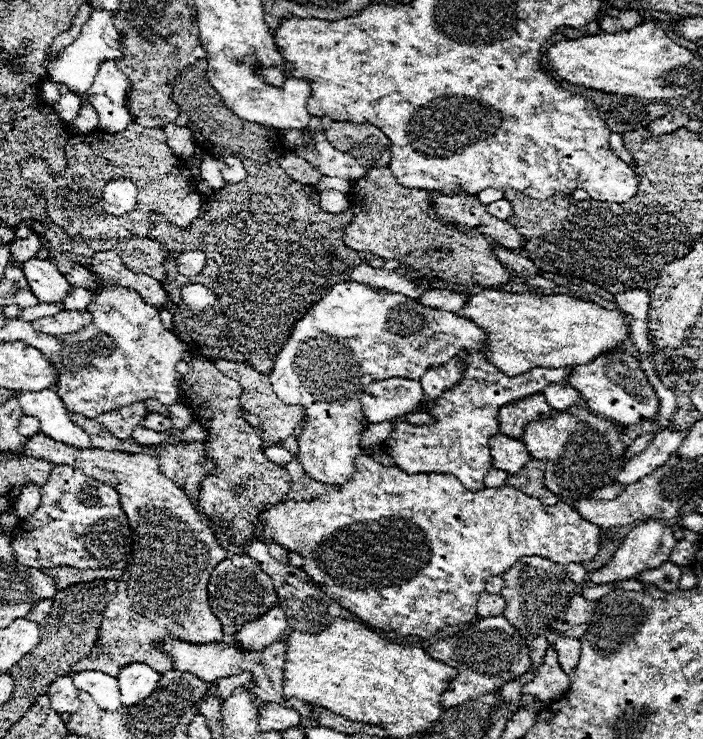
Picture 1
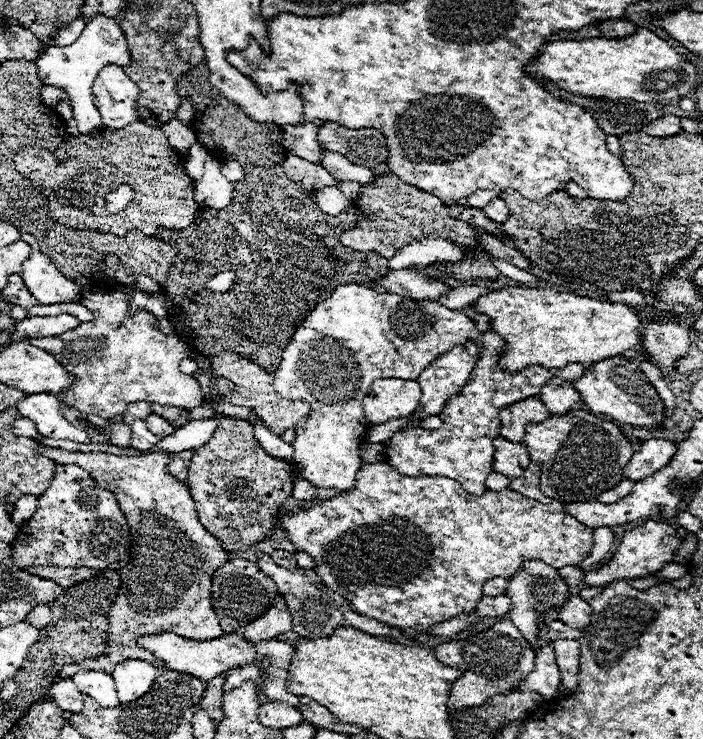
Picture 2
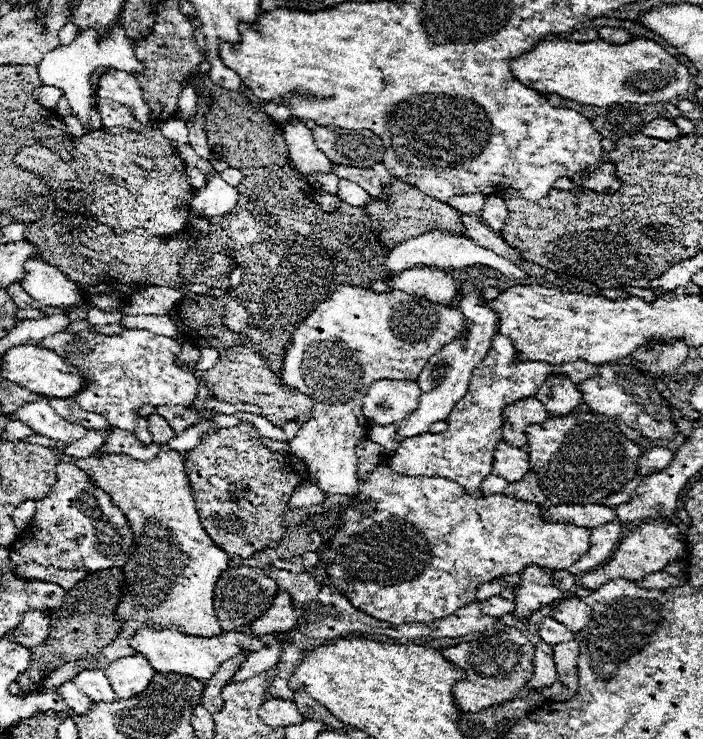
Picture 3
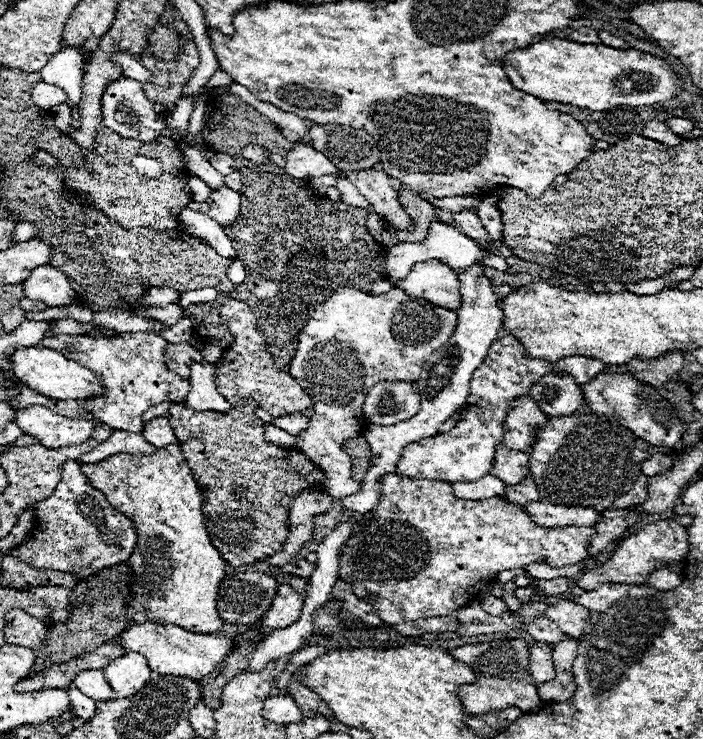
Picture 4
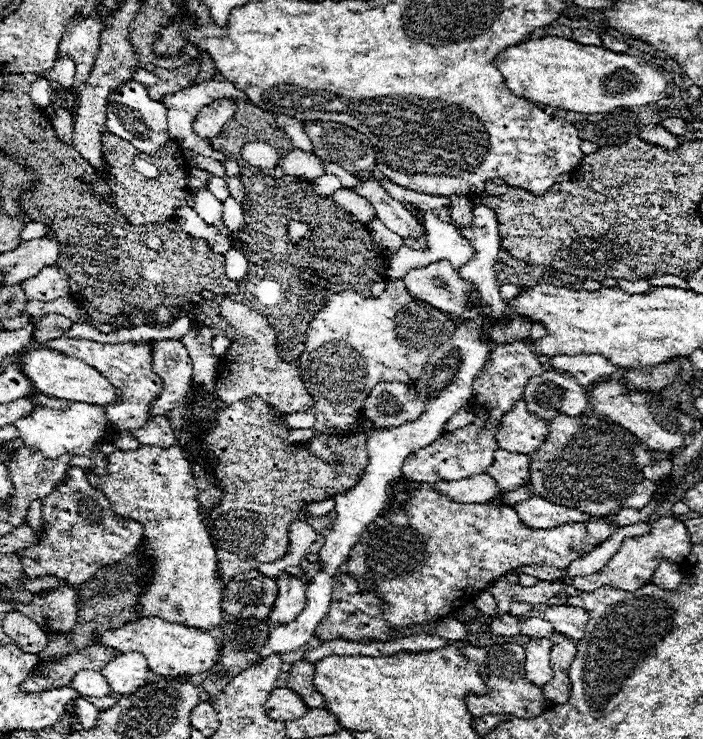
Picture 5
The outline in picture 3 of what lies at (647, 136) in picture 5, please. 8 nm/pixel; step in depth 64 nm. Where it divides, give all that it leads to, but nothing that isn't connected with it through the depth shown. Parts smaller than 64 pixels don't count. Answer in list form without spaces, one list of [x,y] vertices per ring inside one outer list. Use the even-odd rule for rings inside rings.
[[[660,118],[660,120],[652,120],[644,126],[642,130],[644,136],[652,136],[652,138],[658,138],[658,140],[678,140],[682,134],[680,130],[672,124],[672,120],[666,120],[666,118]]]

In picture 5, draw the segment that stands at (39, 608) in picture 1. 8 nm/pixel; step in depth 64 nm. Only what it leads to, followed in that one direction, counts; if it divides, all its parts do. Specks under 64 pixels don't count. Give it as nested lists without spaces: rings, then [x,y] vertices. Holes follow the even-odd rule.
[[[8,612],[4,618],[4,632],[12,638],[12,642],[18,648],[24,648],[24,652],[38,654],[48,646],[48,636],[44,630],[26,618],[22,612]]]

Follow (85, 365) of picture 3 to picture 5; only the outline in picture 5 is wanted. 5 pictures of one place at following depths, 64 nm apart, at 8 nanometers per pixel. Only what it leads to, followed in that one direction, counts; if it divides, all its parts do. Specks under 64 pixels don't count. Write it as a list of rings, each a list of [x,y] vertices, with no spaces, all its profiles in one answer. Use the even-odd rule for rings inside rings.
[[[60,336],[56,340],[50,340],[48,348],[84,360],[86,364],[96,368],[100,374],[108,376],[108,380],[122,392],[122,402],[120,404],[106,406],[106,418],[114,428],[134,430],[134,428],[142,428],[142,424],[146,424],[150,400],[160,396],[164,384],[162,384],[160,376],[156,376],[154,370],[152,370],[150,348],[144,342],[136,342],[136,346],[132,342],[102,344],[102,342],[92,342],[92,340],[70,340],[70,338]]]

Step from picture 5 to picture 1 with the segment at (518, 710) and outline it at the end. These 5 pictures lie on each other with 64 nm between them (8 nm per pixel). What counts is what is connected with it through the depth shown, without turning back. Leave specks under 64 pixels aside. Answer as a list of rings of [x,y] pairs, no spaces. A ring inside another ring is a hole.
[[[504,616],[476,620],[466,630],[462,630],[458,636],[450,636],[430,646],[428,654],[458,670],[458,676],[448,684],[446,692],[442,694],[444,708],[454,708],[456,704],[478,700],[484,694],[496,692],[506,682],[516,680],[524,672],[528,672],[532,666],[526,640]]]

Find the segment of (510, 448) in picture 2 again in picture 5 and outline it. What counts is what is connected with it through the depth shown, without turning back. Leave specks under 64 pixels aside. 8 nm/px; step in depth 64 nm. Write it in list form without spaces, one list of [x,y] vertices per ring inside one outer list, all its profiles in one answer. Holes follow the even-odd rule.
[[[498,448],[494,456],[494,464],[488,468],[486,474],[496,480],[500,492],[510,492],[512,488],[518,488],[520,484],[528,482],[530,476],[528,466],[530,466],[528,456]]]

